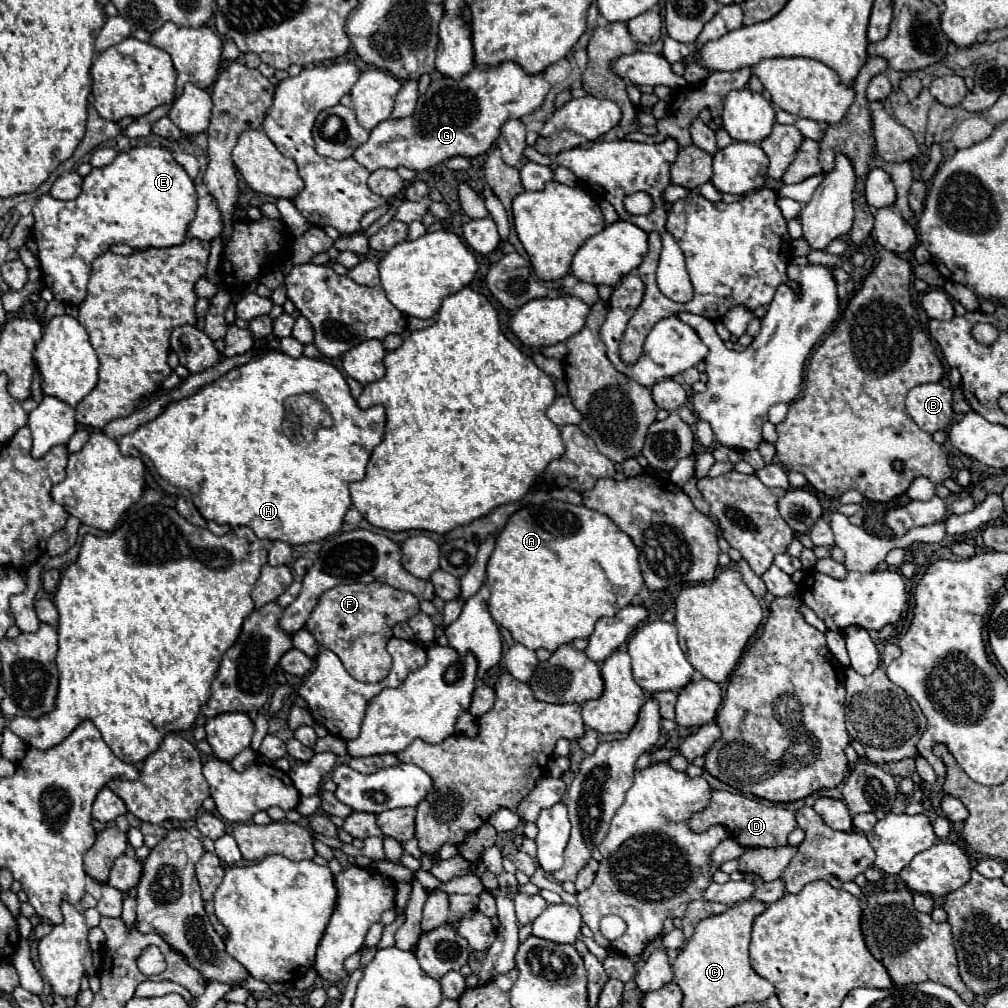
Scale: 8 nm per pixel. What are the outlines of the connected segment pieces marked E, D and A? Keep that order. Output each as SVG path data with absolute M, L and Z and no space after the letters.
M142 146L128 152L120 152L112 164L104 168L94 168L82 184L82 192L74 200L56 200L44 194L34 204L34 228L32 236L38 244L38 260L44 276L44 286L52 290L54 298L62 304L80 306L88 296L88 278L92 270L92 260L104 254L114 244L128 244L136 250L146 248L170 248L178 246L186 238L188 224L196 212L196 190L184 168L172 158L168 150Z
M712 790L712 798L710 804L700 810L694 812L688 820L692 832L706 832L708 828L720 824L724 826L732 838L736 838L744 848L774 848L774 846L786 846L788 844L788 836L790 832L798 826L796 824L796 816L794 812L790 812L784 806L768 806L762 804L760 800L754 798L746 798L742 794L732 794L732 792L724 792L724 790Z
M552 500L522 508L510 516L506 528L498 534L496 548L488 560L486 586L492 592L488 606L496 624L510 630L512 638L530 650L546 648L548 652L554 652L560 644L588 638L600 618L618 612L616 604L622 600L622 588L624 606L628 606L644 586L644 580L638 566L636 546L608 516L586 506Z

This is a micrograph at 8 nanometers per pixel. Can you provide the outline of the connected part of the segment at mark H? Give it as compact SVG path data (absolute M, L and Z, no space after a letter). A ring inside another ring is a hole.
M266 352L244 366L232 368L212 384L202 386L198 392L182 400L168 402L158 418L140 426L136 432L122 436L118 446L124 456L150 458L156 472L174 486L174 490L166 492L192 500L206 520L230 526L248 526L258 538L266 540L308 544L320 542L340 530L344 514L350 508L348 486L350 482L366 476L370 454L384 440L384 424L384 408L372 406L368 410L360 410L356 400L350 396L344 374L332 364L306 356L292 358L284 352ZM298 394L310 394L328 404L334 424L332 430L324 432L330 440L326 446L314 446L316 442L296 444L286 436L286 416L290 416L290 422L296 422L298 416L288 414L284 402Z

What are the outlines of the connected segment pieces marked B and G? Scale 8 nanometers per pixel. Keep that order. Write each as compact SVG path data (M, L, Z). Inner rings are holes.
M940 382L914 386L906 396L906 410L914 418L918 428L922 428L924 432L934 434L936 430L944 430L954 418L954 388L946 388Z
M504 62L494 68L476 66L476 70L460 80L436 78L428 86L426 94L420 94L414 114L380 122L370 132L368 142L356 148L354 160L370 172L400 166L420 172L454 156L480 156L498 140L502 124L534 112L544 102L548 90L550 84L540 74L530 76L514 62Z

